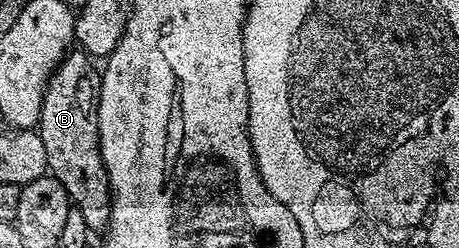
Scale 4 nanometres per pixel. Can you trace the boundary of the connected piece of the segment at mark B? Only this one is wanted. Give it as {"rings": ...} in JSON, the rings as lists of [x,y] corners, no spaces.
{"rings":[[[82,51],[68,52],[47,84],[37,132],[41,143],[45,143],[50,176],[55,176],[63,184],[61,189],[66,200],[85,215],[87,226],[93,231],[103,231],[111,214],[111,188],[99,150],[101,73],[95,65],[96,62]]]}

